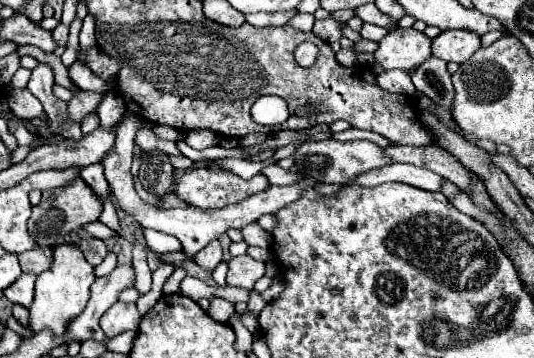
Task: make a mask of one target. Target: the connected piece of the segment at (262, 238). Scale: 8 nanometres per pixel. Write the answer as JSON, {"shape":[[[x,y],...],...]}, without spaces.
{"shape":[[[255,221],[255,223],[247,223],[245,227],[241,227],[241,233],[243,233],[243,239],[245,239],[249,245],[257,245],[257,247],[269,249],[271,243],[273,243],[271,233],[267,233],[265,229],[261,229],[257,221]]]}

